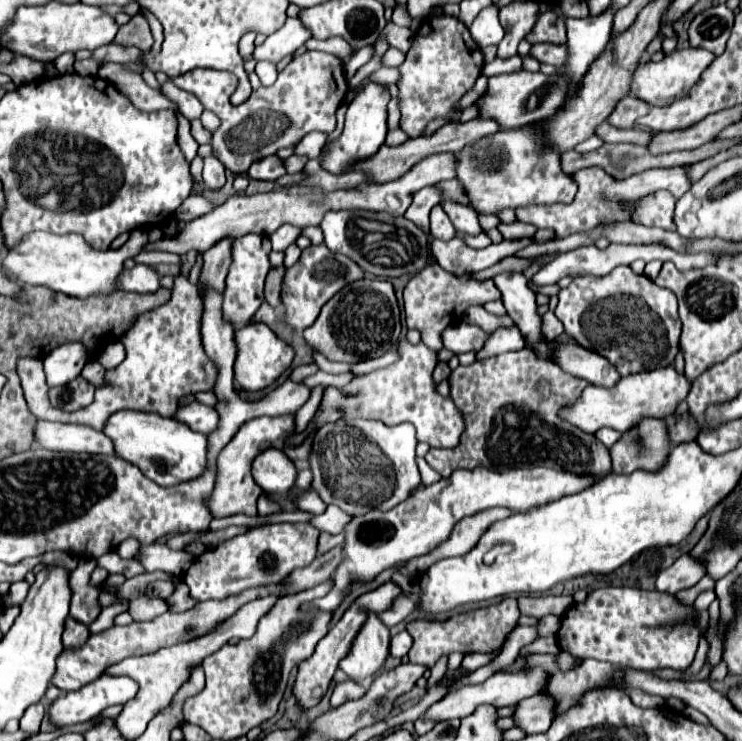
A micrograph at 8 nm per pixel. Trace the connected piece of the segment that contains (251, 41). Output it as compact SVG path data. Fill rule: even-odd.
M249 30L241 40L239 40L239 54L243 56L243 60L249 60L251 58L251 52L255 48L255 32Z

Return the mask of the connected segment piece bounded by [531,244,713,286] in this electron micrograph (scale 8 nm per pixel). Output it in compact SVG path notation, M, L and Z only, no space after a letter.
M609 244L605 250L599 250L597 246L581 246L577 250L571 250L571 252L565 252L565 254L559 254L551 264L545 264L533 278L531 282L535 286L549 286L549 284L555 284L557 280L561 280L563 276L585 276L585 274L591 274L591 276L607 276L613 268L617 266L623 266L623 264L631 264L635 260L645 260L645 262L651 262L651 260L661 260L661 262L667 262L667 260L673 260L677 264L677 268L685 270L685 268L695 268L695 266L705 266L705 264L711 264L713 262L713 256L711 254L677 254L675 250L667 248L667 246L661 246L661 244L643 244L643 246L621 246L621 244Z

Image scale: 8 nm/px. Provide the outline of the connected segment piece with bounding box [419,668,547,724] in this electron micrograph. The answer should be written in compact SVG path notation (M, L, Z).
M533 668L527 672L511 672L511 674L505 674L505 672L497 672L493 674L491 678L487 678L485 682L481 684L475 684L475 686L465 686L457 692L451 692L447 694L445 698L441 698L439 702L431 704L427 712L423 712L419 718L421 720L431 720L431 722L443 722L443 720L449 720L449 718L465 718L469 716L471 712L477 710L477 706L483 706L483 704L491 704L495 708L501 708L501 706L515 706L519 700L523 698L529 698L533 694L539 694L545 686L545 680L547 680L547 674L545 670L541 668Z

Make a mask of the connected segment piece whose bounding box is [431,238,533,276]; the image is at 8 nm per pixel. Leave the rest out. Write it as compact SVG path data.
M431 238L431 248L441 268L445 268L455 276L463 276L463 274L485 270L497 264L497 260L503 260L505 256L513 256L517 250L525 248L529 242L533 240L531 238L503 240L483 250L475 250L475 248L469 248L461 238L451 238L451 240Z

